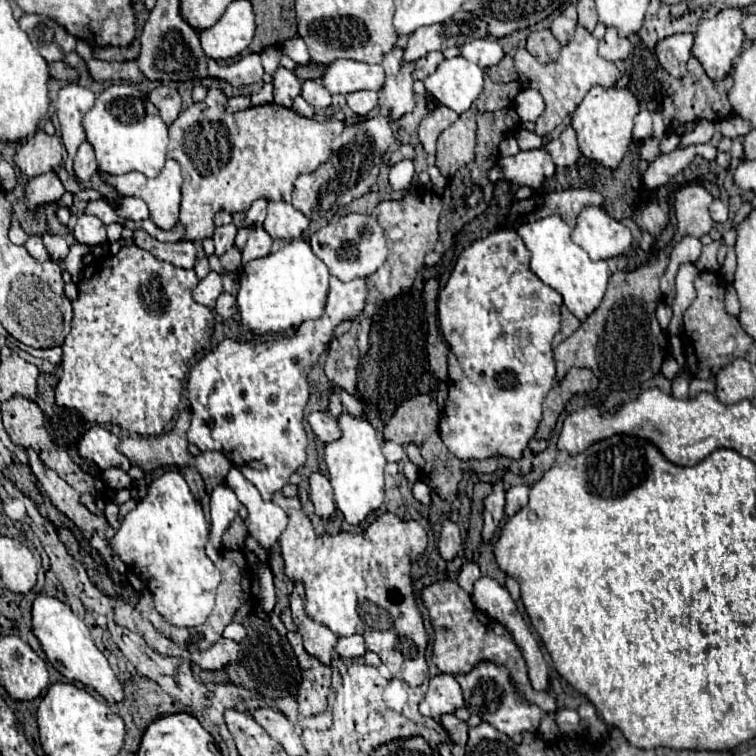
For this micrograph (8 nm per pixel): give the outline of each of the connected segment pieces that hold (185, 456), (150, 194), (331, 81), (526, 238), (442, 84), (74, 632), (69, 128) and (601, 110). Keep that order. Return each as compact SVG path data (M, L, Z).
M185 410L179 414L175 426L170 432L162 436L129 436L125 440L121 440L119 444L119 450L131 460L131 464L143 468L145 472L151 472L159 466L164 467L183 467L184 460L195 460L195 468L197 468L197 458L193 457L189 451L188 446L189 442L186 437L186 432L190 427L191 414L189 411Z
M167 160L167 164L165 164L165 168L163 168L163 172L157 176L157 178L147 178L147 176L143 176L141 172L127 172L127 174L121 174L121 176L109 176L109 174L103 174L103 172L99 172L101 176L103 176L103 180L107 180L121 196L137 196L137 198L143 198L145 202L147 202L147 206L149 206L149 220L157 226L157 228L163 228L163 230L171 230L175 224L177 224L177 220L179 220L179 204L181 204L181 168L179 168L179 164L175 162L175 160Z
M335 60L323 74L323 86L331 94L349 94L357 90L375 90L383 86L385 72L379 64L371 66L357 60Z
M547 216L531 224L523 224L517 228L517 234L523 238L525 248L531 252L531 270L551 288L555 288L561 296L565 306L579 318L585 320L603 300L609 268L607 260L593 262L583 248L579 248L571 240L573 228L561 216Z
M461 56L443 60L439 68L425 80L427 92L457 114L471 108L484 86L484 72Z
M37 594L31 614L33 614L33 634L39 638L43 652L55 670L59 670L71 682L81 682L81 684L93 688L107 702L123 700L123 688L121 688L115 672L109 668L107 658L93 644L91 634L89 634L87 626L83 624L83 620L65 602Z
M67 84L59 90L55 108L61 124L61 140L69 152L69 160L73 160L79 144L83 144L85 140L81 118L93 106L93 102L95 102L95 94L83 86Z
M603 86L591 88L571 118L571 124L577 130L577 140L579 140L581 152L587 158L591 158L607 168L617 168L617 164L623 160L625 152L629 150L637 114L639 114L639 100L633 96L631 90L603 88Z

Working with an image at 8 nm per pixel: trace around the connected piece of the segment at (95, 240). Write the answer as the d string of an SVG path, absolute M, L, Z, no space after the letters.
M83 214L79 216L75 228L73 228L73 236L79 244L87 244L87 246L95 246L95 244L103 244L107 242L107 232L105 232L105 224L91 214Z

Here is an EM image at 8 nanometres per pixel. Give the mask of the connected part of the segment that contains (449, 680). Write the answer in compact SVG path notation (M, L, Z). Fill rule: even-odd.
M437 674L429 682L429 690L419 704L419 712L433 720L443 714L451 714L463 706L463 694L457 680L451 674Z

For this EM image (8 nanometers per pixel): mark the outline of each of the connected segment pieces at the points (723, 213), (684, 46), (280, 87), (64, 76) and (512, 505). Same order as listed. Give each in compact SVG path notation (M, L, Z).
M713 200L713 204L709 206L709 212L711 212L711 218L715 222L727 222L729 210L727 210L727 206L721 200Z
M675 34L659 40L655 46L655 56L659 58L659 64L675 78L683 78L687 60L691 56L693 46L693 34Z
M283 66L277 68L273 74L273 96L275 104L281 104L285 108L291 108L293 98L301 92L301 82L295 78L295 74Z
M51 62L51 64L49 64L49 72L51 72L51 76L57 78L57 80L73 80L73 78L77 76L77 72L75 72L73 68L65 66L63 62Z
M513 486L507 490L507 504L505 504L505 512L509 516L513 516L515 512L519 512L527 502L529 502L529 486Z

